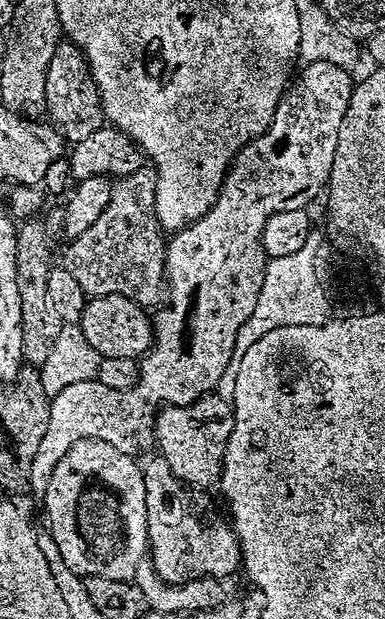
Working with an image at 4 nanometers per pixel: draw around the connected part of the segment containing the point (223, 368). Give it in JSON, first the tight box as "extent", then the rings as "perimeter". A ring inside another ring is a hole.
{"extent":[30,60,353,494],"perimeter":[[[313,60],[302,65],[303,73],[296,75],[294,79],[287,85],[287,91],[279,99],[277,110],[273,114],[273,123],[267,127],[260,136],[255,140],[251,140],[247,145],[235,155],[235,161],[232,162],[227,170],[227,176],[223,179],[223,185],[219,191],[217,202],[213,202],[213,206],[201,218],[197,218],[187,228],[181,228],[174,233],[166,241],[167,257],[163,263],[165,273],[165,299],[162,301],[159,313],[153,316],[153,343],[149,351],[142,357],[139,364],[139,382],[134,388],[126,388],[125,390],[113,390],[113,386],[105,386],[99,383],[98,379],[86,380],[85,382],[73,382],[69,386],[58,389],[50,397],[51,409],[49,410],[49,426],[45,426],[45,434],[41,438],[41,442],[37,446],[37,454],[33,454],[31,459],[31,482],[30,491],[35,494],[42,494],[47,488],[49,478],[53,474],[53,466],[57,466],[57,462],[65,454],[65,450],[69,450],[69,446],[73,446],[73,442],[84,438],[102,438],[105,442],[109,442],[109,446],[117,446],[117,450],[121,450],[121,454],[129,454],[138,457],[139,452],[150,453],[156,447],[155,443],[155,418],[157,409],[160,406],[169,404],[192,404],[201,397],[214,393],[215,388],[223,380],[223,375],[228,375],[229,369],[232,367],[233,361],[236,359],[235,343],[237,342],[237,334],[241,330],[241,326],[253,314],[253,310],[257,306],[257,297],[261,295],[261,282],[265,282],[265,266],[268,262],[267,251],[263,249],[263,231],[265,230],[265,222],[269,222],[269,218],[275,212],[281,210],[297,210],[298,208],[307,208],[310,200],[315,195],[322,193],[327,186],[327,179],[333,170],[333,154],[337,154],[337,133],[341,131],[341,118],[345,118],[345,110],[349,106],[349,98],[353,87],[352,73],[341,70],[341,66],[333,66],[333,62],[321,62]]]}

